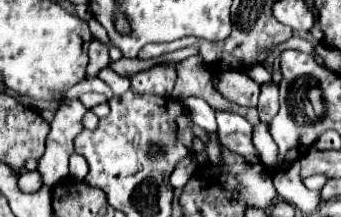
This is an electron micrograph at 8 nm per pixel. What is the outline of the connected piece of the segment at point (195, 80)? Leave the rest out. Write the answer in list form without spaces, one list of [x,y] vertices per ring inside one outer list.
[[[200,55],[188,57],[188,59],[180,61],[176,65],[176,69],[178,69],[178,81],[176,81],[176,87],[172,91],[172,97],[174,99],[184,101],[186,97],[196,95],[196,97],[206,99],[212,109],[222,109],[222,111],[238,113],[250,125],[258,125],[260,123],[256,107],[240,107],[240,105],[234,105],[234,103],[226,101],[214,89],[214,83],[212,83],[212,77],[210,77],[210,67],[204,63],[204,59]]]

